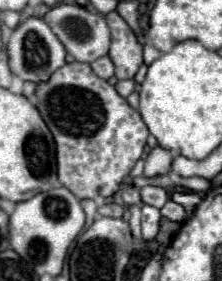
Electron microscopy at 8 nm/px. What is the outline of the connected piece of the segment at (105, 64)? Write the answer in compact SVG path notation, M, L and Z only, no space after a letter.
M103 56L103 58L97 58L93 64L91 64L93 72L103 78L103 80L109 80L113 76L113 62L109 56Z

